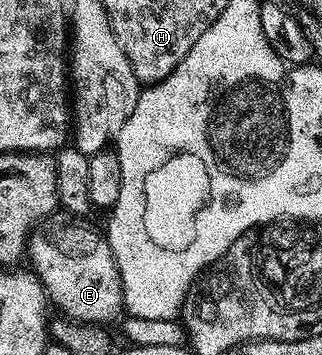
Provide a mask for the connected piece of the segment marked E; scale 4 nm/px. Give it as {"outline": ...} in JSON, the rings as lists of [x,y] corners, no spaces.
{"outline":[[[67,212],[49,214],[29,234],[26,254],[32,257],[31,269],[44,286],[47,301],[55,309],[57,306],[63,317],[74,322],[109,324],[124,310],[122,276],[105,231],[88,220]]]}

